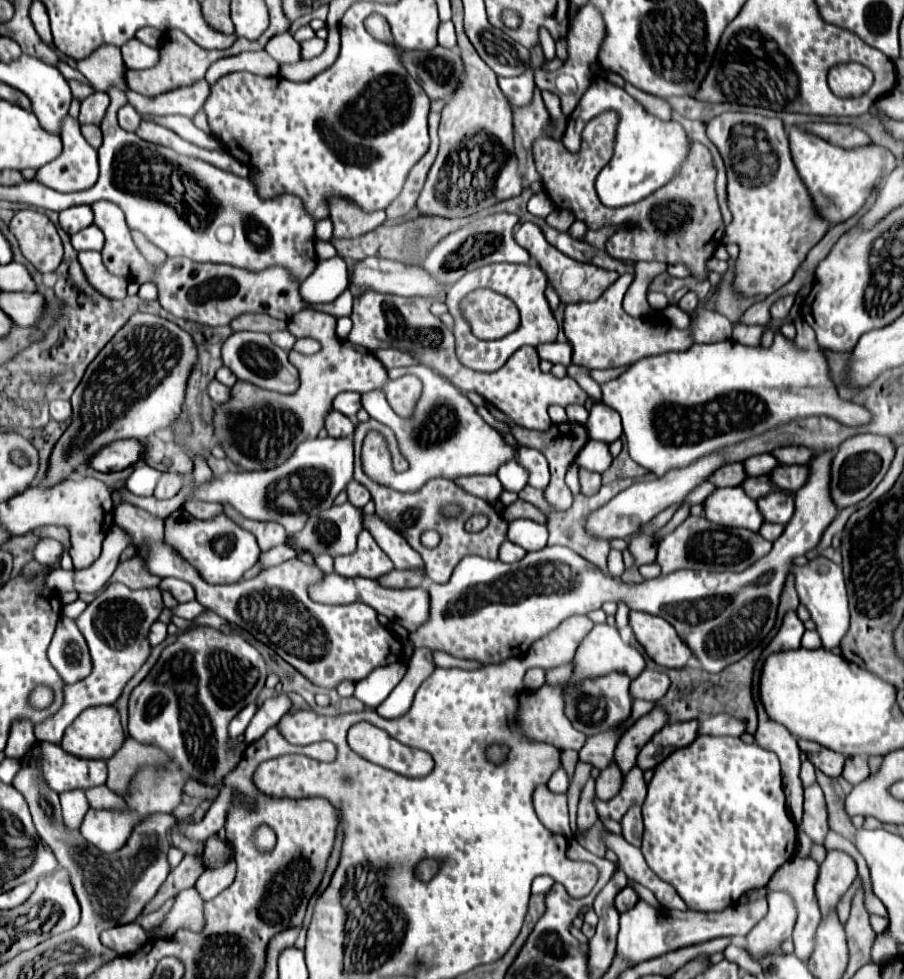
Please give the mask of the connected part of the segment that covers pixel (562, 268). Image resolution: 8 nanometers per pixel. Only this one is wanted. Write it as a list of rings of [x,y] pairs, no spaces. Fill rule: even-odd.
[[[524,222],[516,234],[514,234],[514,240],[524,246],[524,250],[530,252],[530,256],[538,262],[538,266],[544,270],[544,274],[548,276],[548,282],[552,286],[546,288],[546,298],[550,302],[550,308],[556,310],[558,302],[562,300],[564,304],[570,304],[570,302],[594,302],[600,298],[600,294],[612,284],[616,282],[618,274],[616,272],[610,272],[610,270],[602,270],[598,266],[592,266],[592,264],[582,264],[582,262],[576,262],[572,258],[568,258],[566,254],[562,254],[560,250],[556,250],[552,244],[548,244],[548,240],[544,238],[540,226],[536,226],[534,222]],[[560,296],[560,298],[558,298]]]

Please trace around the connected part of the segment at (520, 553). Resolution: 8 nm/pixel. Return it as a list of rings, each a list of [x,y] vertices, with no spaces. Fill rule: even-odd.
[[[508,540],[500,546],[500,560],[502,562],[518,562],[524,556],[526,556],[526,550],[512,544],[512,542],[508,542]]]

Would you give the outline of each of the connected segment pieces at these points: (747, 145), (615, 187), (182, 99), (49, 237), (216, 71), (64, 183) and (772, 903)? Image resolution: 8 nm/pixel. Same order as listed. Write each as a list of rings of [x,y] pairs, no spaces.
[[[724,112],[712,118],[712,122],[708,122],[706,132],[708,138],[720,150],[728,172],[728,206],[734,220],[726,228],[726,236],[722,242],[724,244],[736,242],[740,246],[734,288],[744,296],[756,296],[756,294],[770,296],[780,286],[792,280],[796,268],[804,262],[808,250],[816,242],[820,242],[820,238],[828,230],[828,224],[812,216],[812,204],[808,204],[808,192],[804,192],[804,184],[800,184],[796,168],[792,168],[788,136],[784,132],[780,118],[766,118],[762,114],[752,112]]]
[[[594,78],[574,108],[574,114],[568,116],[568,128],[562,138],[564,146],[572,152],[580,150],[580,136],[584,126],[592,118],[610,110],[618,114],[618,132],[614,138],[612,160],[606,164],[606,168],[600,170],[596,178],[596,192],[602,204],[620,208],[622,204],[638,202],[668,184],[680,172],[690,154],[690,138],[678,122],[664,122],[658,116],[646,112],[644,106],[640,106],[640,102],[636,102],[624,88],[610,84],[604,78]]]
[[[206,80],[196,82],[194,86],[188,88],[176,88],[172,92],[160,94],[156,98],[146,98],[142,94],[136,94],[128,90],[128,104],[132,104],[138,114],[148,114],[148,116],[170,116],[170,114],[180,114],[186,118],[194,118],[202,108],[204,102],[210,96],[210,84]]]
[[[20,210],[10,220],[10,232],[18,238],[22,254],[40,272],[56,270],[62,260],[62,242],[52,220],[36,210]]]
[[[265,50],[243,52],[218,60],[212,68],[208,68],[206,80],[210,84],[214,84],[216,80],[220,80],[222,76],[232,74],[232,72],[252,72],[252,74],[264,77],[276,76],[279,73],[279,64]]]
[[[66,114],[62,120],[62,142],[64,142],[62,154],[56,160],[52,160],[48,166],[42,166],[36,172],[34,180],[42,182],[44,186],[56,188],[60,192],[76,192],[76,190],[90,188],[98,180],[98,156],[96,150],[80,134],[80,122],[70,114]]]
[[[768,892],[768,914],[752,932],[746,936],[748,952],[760,960],[760,952],[772,952],[780,948],[780,944],[792,936],[792,928],[796,924],[796,904],[788,892]]]

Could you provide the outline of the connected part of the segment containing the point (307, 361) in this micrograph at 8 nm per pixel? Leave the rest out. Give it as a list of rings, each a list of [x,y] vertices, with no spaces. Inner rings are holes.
[[[306,308],[294,316],[294,320],[288,324],[288,330],[296,338],[308,336],[322,344],[320,352],[312,356],[294,350],[290,352],[292,364],[300,372],[300,388],[294,394],[280,394],[238,380],[232,386],[230,400],[216,406],[214,410],[214,440],[222,446],[222,450],[234,464],[248,470],[272,468],[276,464],[282,464],[300,442],[318,436],[318,432],[324,428],[326,416],[332,410],[334,398],[346,390],[360,394],[382,390],[388,398],[388,404],[398,416],[412,414],[412,408],[420,396],[420,380],[416,376],[402,376],[398,380],[390,380],[384,364],[372,352],[336,336],[334,316]]]

